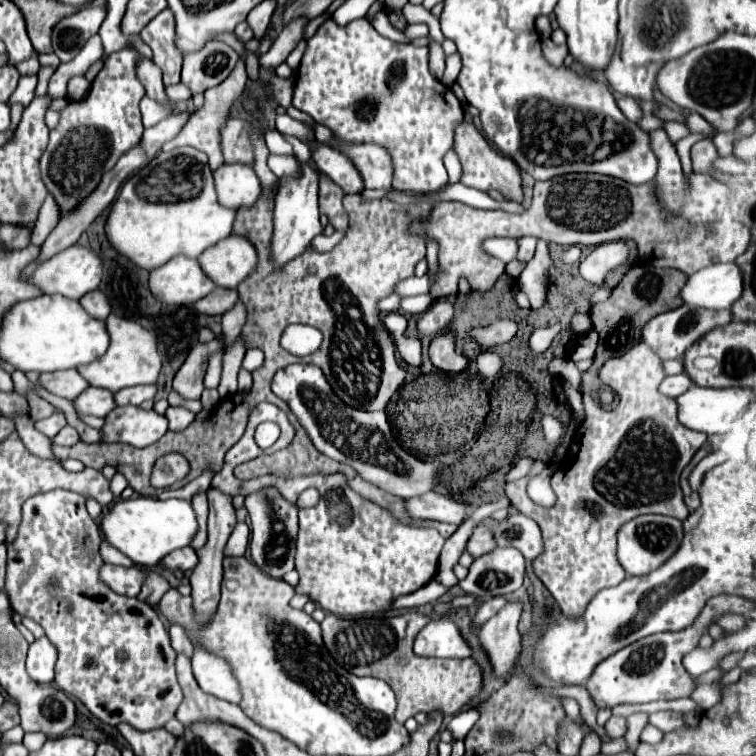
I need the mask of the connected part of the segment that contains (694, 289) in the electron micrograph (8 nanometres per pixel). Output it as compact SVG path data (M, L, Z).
M717 263L693 273L681 289L681 299L685 305L721 311L729 309L741 291L741 269L735 263Z

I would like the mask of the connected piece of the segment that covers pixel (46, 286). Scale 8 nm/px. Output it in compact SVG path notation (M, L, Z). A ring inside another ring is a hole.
M73 245L61 253L57 253L57 257L45 261L45 265L37 265L37 269L33 271L33 277L19 277L25 283L37 285L45 295L53 295L53 293L61 293L69 299L79 299L89 291L95 291L101 283L101 259L95 251L81 247L81 245Z

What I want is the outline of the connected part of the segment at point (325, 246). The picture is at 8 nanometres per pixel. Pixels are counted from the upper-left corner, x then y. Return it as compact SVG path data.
M333 233L331 237L325 237L325 235L315 237L315 239L309 243L309 247L311 247L313 251L329 251L337 241L343 239L343 235L345 235L345 233Z

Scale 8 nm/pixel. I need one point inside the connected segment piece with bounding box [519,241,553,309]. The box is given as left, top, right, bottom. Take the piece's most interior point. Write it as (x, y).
(533, 280)

